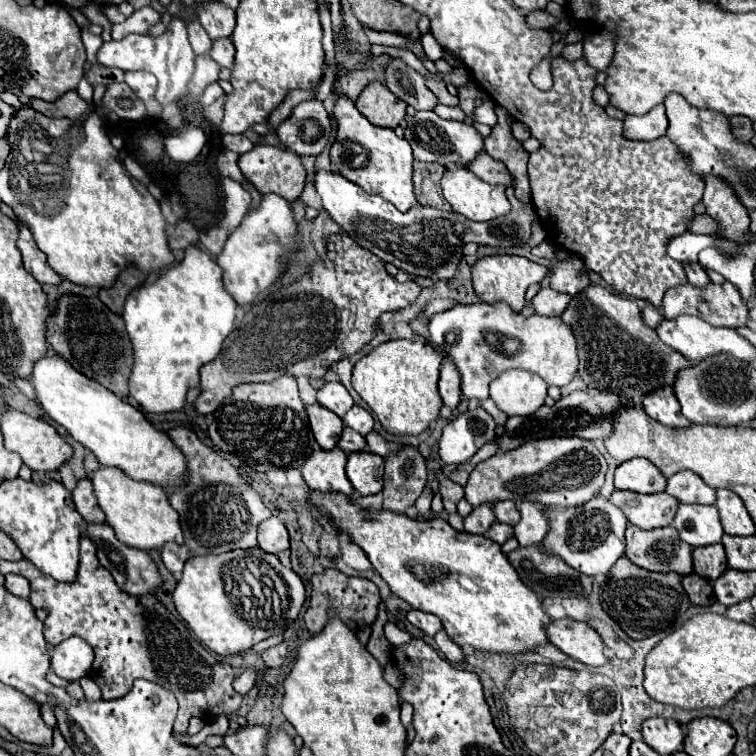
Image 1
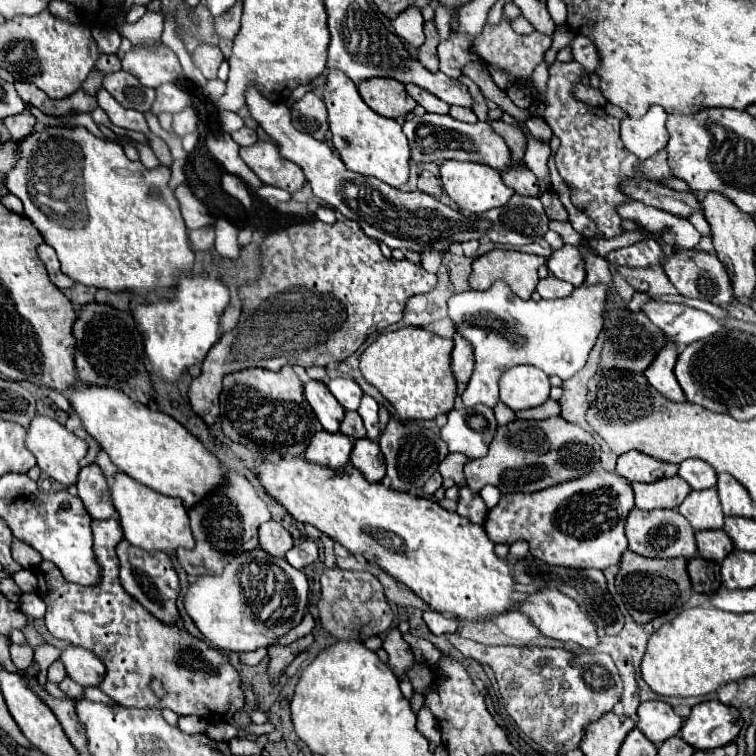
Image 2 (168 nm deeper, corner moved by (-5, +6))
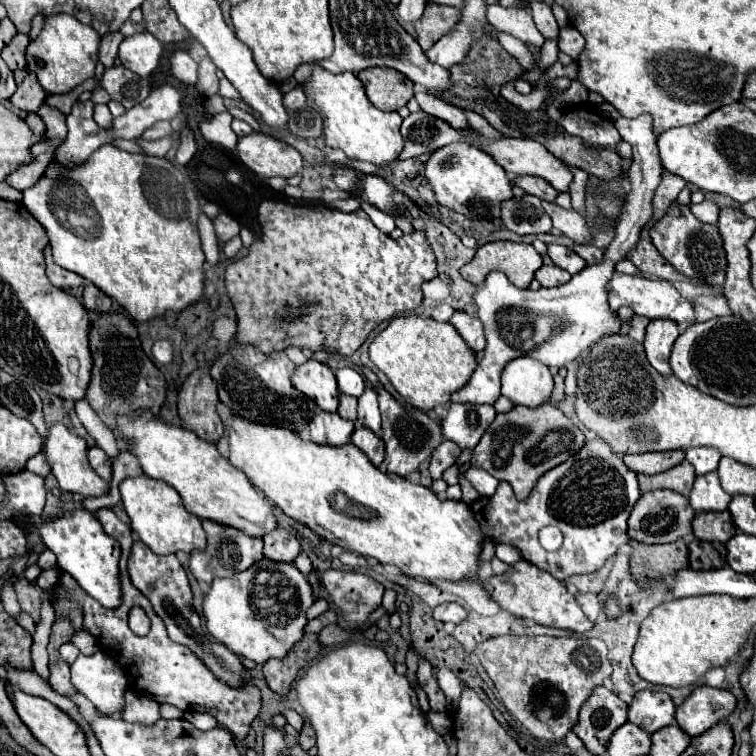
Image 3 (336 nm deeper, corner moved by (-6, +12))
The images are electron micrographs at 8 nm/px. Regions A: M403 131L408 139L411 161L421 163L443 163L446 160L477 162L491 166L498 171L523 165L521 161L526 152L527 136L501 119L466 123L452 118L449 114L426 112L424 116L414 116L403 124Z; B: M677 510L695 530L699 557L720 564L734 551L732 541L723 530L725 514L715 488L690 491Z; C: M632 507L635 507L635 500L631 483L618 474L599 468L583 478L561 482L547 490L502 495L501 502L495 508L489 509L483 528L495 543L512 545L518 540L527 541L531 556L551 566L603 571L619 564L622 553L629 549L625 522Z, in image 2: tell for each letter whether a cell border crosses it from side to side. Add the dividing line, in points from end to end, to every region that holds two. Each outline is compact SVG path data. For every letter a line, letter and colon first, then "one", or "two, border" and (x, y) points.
A: two, border (490, 122), (491, 127), (505, 142), (510, 156), (517, 162), (520, 161)
B: two, border (722, 529), (708, 529), (695, 531)
C: one

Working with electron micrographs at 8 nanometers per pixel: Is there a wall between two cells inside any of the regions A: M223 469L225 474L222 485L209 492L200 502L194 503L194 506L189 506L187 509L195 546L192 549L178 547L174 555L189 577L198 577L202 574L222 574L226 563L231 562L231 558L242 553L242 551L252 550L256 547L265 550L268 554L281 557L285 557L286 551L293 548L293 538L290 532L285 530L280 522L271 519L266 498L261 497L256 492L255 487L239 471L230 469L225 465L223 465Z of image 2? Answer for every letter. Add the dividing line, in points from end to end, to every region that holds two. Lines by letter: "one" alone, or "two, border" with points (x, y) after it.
A: two, border (271, 519), (267, 519), (258, 527), (259, 546)

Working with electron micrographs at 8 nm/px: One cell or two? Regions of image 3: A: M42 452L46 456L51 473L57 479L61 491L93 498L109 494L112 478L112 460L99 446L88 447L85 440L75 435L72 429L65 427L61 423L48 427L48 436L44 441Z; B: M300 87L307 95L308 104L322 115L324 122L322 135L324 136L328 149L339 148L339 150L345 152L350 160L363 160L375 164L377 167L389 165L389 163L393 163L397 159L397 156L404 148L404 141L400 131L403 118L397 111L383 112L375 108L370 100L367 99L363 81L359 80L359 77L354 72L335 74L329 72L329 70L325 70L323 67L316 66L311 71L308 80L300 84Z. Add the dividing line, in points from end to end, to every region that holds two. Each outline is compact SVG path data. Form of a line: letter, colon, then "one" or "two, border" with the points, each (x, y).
A: two, border (88, 447), (88, 463), (109, 481)
B: one

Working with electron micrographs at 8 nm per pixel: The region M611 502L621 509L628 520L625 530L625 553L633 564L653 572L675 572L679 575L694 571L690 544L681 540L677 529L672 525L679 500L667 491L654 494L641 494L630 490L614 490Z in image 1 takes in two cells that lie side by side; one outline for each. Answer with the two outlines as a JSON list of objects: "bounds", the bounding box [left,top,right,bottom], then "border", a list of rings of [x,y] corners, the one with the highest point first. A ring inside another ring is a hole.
[{"bounds":[611,490,680,530],"border":[[[614,490],[611,502],[623,511],[628,523],[642,530],[672,525],[680,504],[667,491],[641,494],[630,490]]]},{"bounds":[624,523,694,575],"border":[[[628,523],[625,530],[625,541],[624,555],[626,558],[629,558],[633,564],[645,568],[645,570],[662,573],[675,572],[679,575],[690,574],[691,571],[694,571],[693,547],[681,540],[673,525],[655,528],[654,530],[642,530],[642,528]]]}]

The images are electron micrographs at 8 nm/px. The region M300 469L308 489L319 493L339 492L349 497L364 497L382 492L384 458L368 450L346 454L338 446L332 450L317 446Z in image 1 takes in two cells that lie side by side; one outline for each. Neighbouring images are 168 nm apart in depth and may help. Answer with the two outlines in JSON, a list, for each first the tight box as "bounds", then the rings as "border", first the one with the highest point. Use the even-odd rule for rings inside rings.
[{"bounds":[300,446,355,497],"border":[[[317,446],[300,468],[308,489],[355,497],[353,485],[346,476],[347,460],[348,454],[338,446],[332,450],[323,450]]]},{"bounds":[346,450,384,496],"border":[[[368,450],[348,454],[346,476],[354,488],[355,496],[368,496],[382,492],[384,458]]]}]

